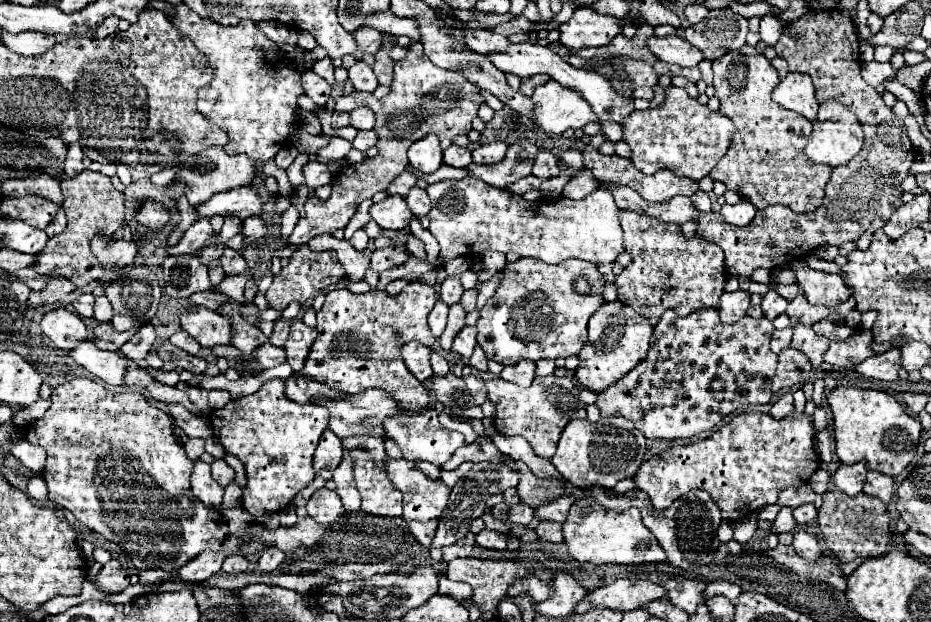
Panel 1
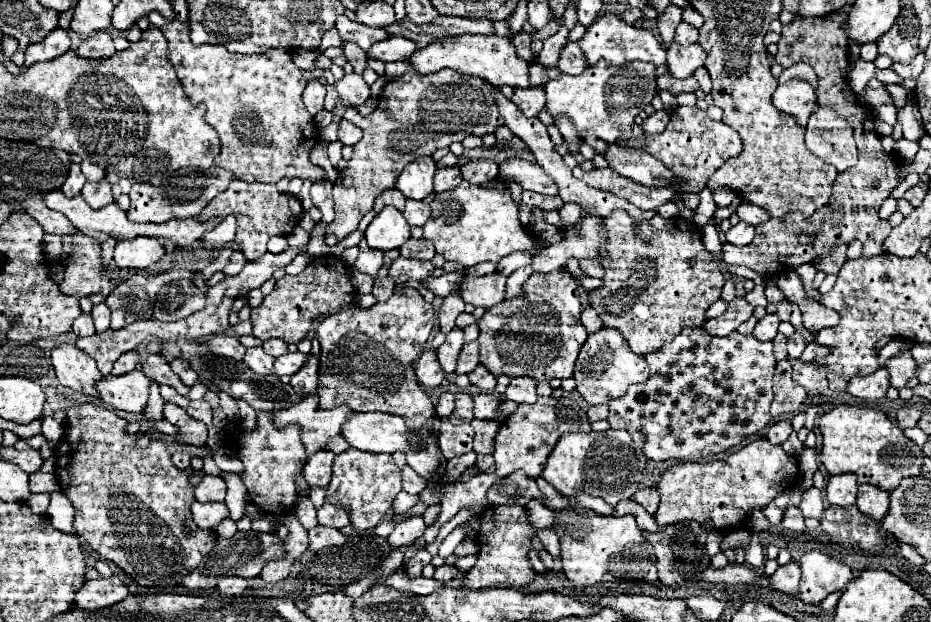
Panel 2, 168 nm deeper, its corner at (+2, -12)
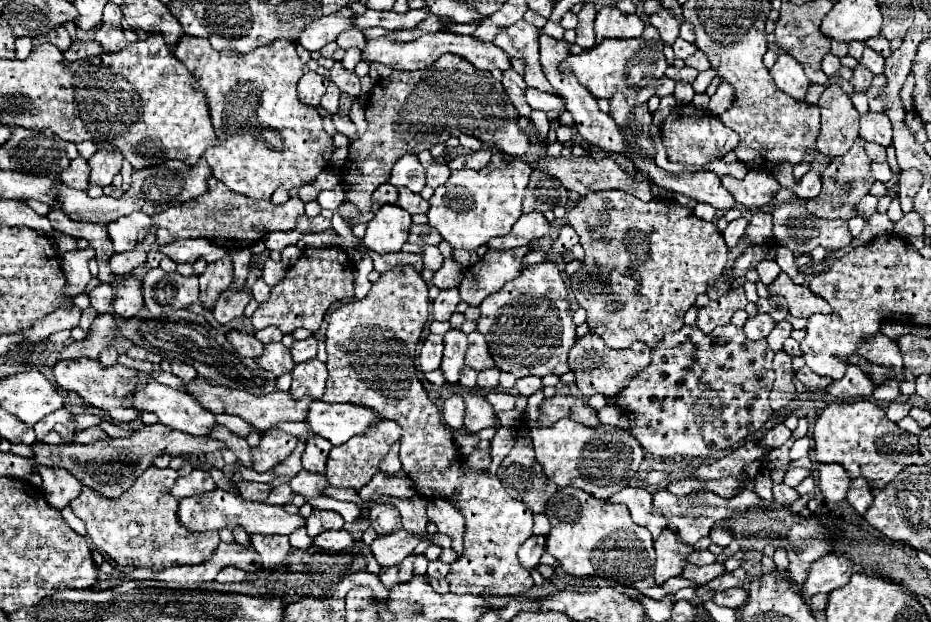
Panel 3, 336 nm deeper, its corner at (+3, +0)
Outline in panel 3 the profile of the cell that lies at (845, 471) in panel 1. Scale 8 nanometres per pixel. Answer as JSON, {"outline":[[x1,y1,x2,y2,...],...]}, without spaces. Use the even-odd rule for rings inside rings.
{"outline":[[838,463,818,465,818,487,828,501,842,501,846,497,850,485,848,473]]}

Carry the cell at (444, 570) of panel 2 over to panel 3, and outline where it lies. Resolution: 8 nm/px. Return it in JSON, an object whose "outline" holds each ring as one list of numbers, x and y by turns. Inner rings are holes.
{"outline":[[430,561,428,563,428,571,426,571,426,575,430,577,430,579,440,579,440,577,446,577,450,573,450,565,448,563,442,563,442,561]]}

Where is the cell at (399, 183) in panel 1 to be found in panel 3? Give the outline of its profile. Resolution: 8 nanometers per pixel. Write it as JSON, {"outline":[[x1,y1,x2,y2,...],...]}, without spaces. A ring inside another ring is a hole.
{"outline":[[384,183,372,195,372,211,376,213,382,205,394,205,396,201,398,201,398,189,390,183]]}

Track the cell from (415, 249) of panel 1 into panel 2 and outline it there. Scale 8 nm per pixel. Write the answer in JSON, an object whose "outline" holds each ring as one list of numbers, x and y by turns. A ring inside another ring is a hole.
{"outline":[[409,239,401,249,401,255,403,257,409,257,409,259,431,259,436,255,435,247,433,245,427,245,427,243,421,243,417,239]]}

